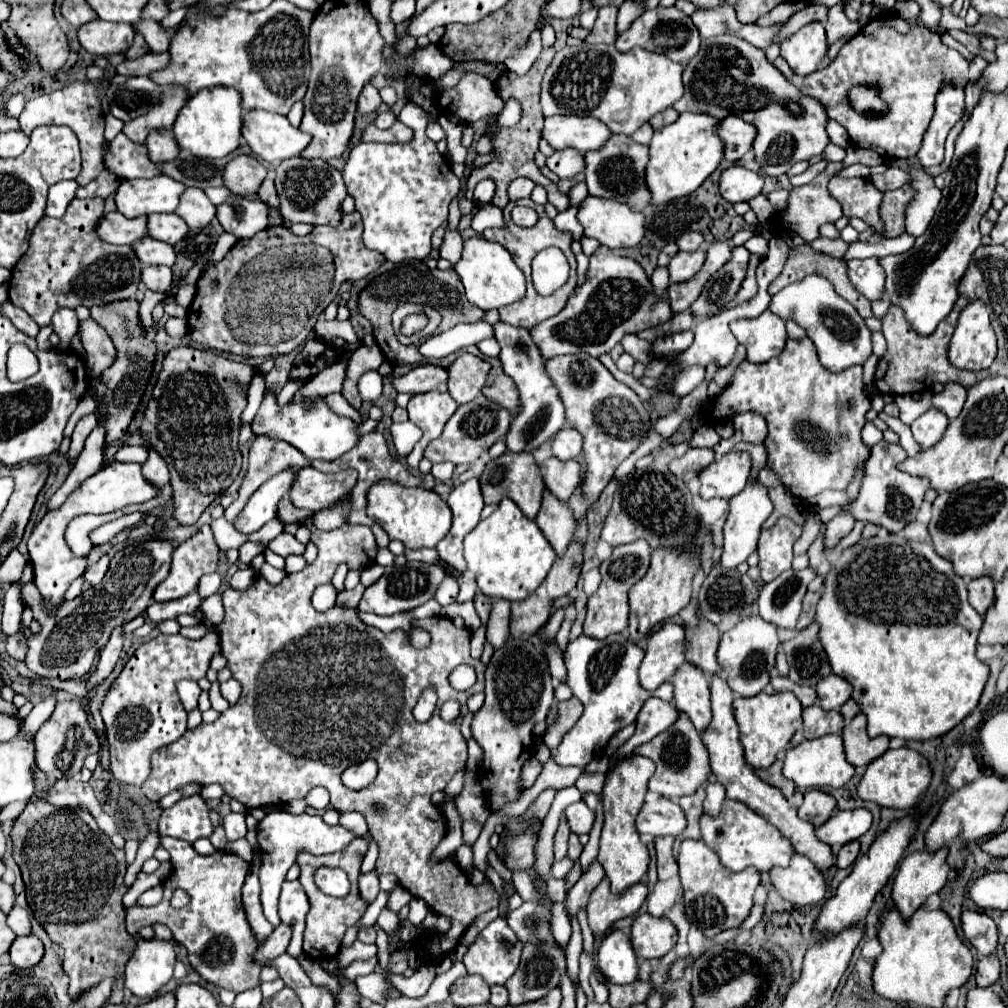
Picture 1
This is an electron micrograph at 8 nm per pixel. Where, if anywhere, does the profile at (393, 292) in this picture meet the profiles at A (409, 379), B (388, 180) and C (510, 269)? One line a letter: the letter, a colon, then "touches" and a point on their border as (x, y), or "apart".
A: touches (431, 364)
B: touches (411, 260)
C: touches (464, 290)

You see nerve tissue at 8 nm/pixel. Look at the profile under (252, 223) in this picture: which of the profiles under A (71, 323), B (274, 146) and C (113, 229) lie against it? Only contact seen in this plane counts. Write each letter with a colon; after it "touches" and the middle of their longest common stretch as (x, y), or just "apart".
A: apart
B: apart
C: apart

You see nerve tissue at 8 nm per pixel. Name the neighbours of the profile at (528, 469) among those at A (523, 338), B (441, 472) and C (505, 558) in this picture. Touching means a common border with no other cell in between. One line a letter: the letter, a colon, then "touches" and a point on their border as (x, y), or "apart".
A: touches (519, 451)
B: apart
C: touches (517, 506)

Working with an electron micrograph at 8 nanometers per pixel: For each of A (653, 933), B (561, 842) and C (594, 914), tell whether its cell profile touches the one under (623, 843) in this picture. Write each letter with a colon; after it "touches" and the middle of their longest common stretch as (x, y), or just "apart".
A: apart
B: apart
C: touches (620, 892)

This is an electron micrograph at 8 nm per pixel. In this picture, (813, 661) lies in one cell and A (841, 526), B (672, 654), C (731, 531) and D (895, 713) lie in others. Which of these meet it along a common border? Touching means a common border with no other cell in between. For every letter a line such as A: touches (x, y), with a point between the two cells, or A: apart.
A: apart
B: apart
C: apart
D: touches (823, 647)

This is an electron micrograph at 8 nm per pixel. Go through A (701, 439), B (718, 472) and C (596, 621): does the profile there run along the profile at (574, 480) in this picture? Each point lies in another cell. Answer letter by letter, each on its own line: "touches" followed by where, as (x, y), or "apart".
A: apart
B: apart
C: apart

